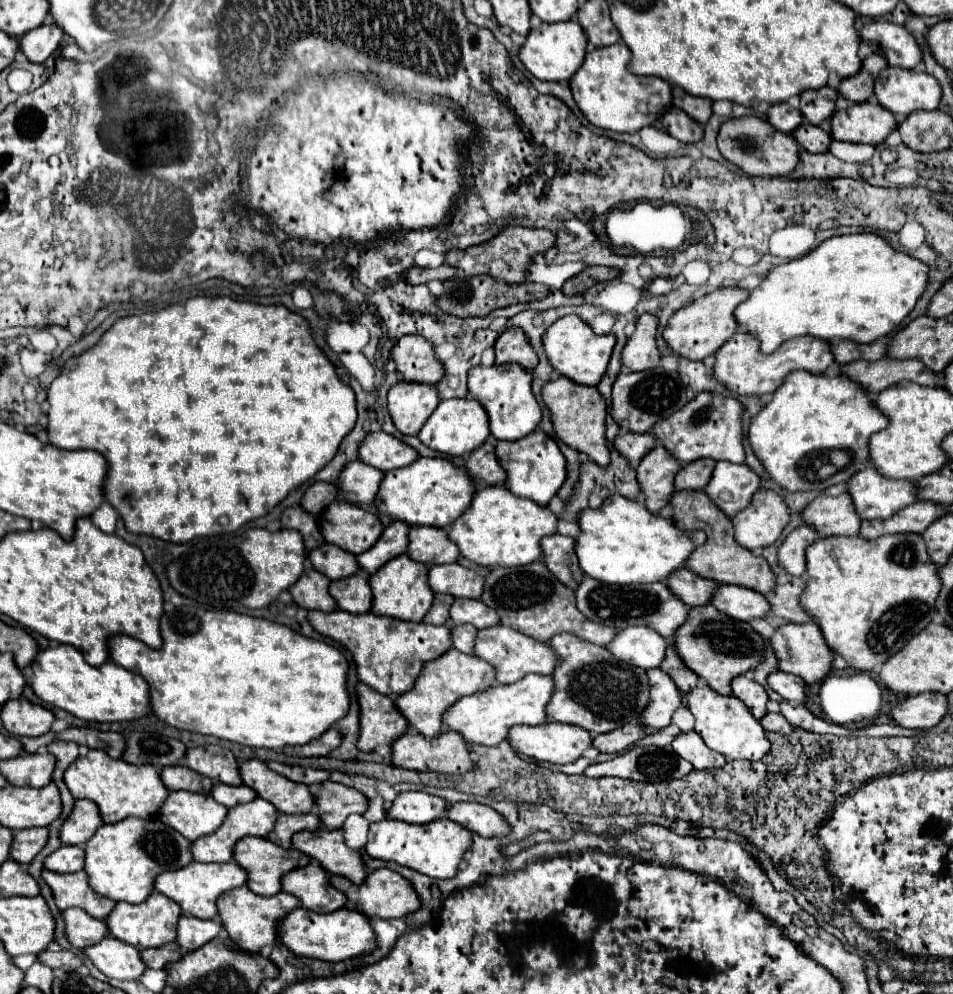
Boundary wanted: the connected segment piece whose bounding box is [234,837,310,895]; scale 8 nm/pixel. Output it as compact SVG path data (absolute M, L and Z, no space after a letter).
M246 837L246 839L240 839L236 845L234 845L234 861L244 867L244 871L248 873L248 881L246 881L246 887L256 893L256 895L276 895L280 891L280 879L282 875L286 875L288 871L292 869L298 869L298 867L304 867L310 863L310 859L296 851L296 849L288 849L284 851L282 847L276 847L274 843L270 843L268 839L262 839L262 837Z

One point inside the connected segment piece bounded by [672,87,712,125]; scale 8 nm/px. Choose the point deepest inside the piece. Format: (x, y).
(700, 109)

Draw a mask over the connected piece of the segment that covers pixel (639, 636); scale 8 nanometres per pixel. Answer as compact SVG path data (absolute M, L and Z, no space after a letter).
M626 627L624 631L616 633L606 649L628 665L652 669L664 659L666 641L660 639L660 635L656 635L656 631L650 627Z

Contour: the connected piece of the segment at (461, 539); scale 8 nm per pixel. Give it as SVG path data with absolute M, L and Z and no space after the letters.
M504 485L482 487L474 493L470 507L448 527L448 539L458 545L460 555L484 567L516 567L540 559L540 539L556 533L556 515L530 499L508 495Z

